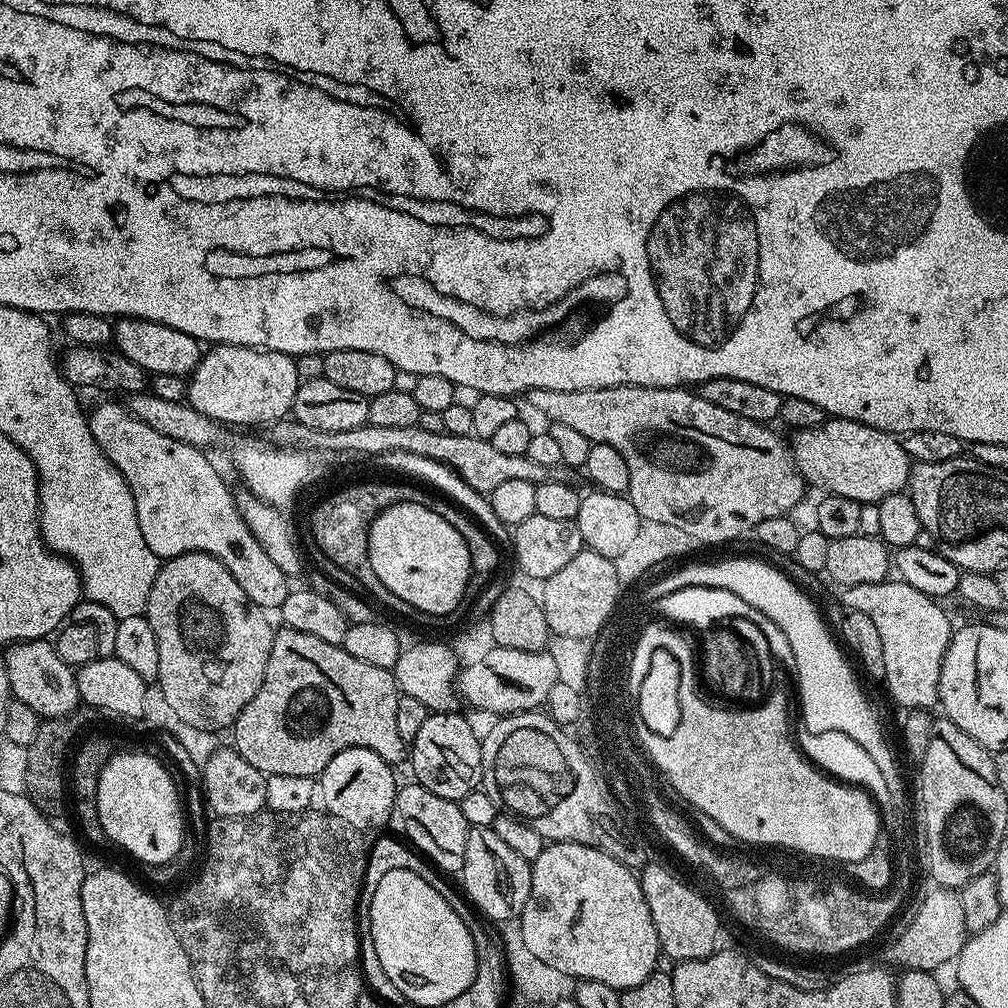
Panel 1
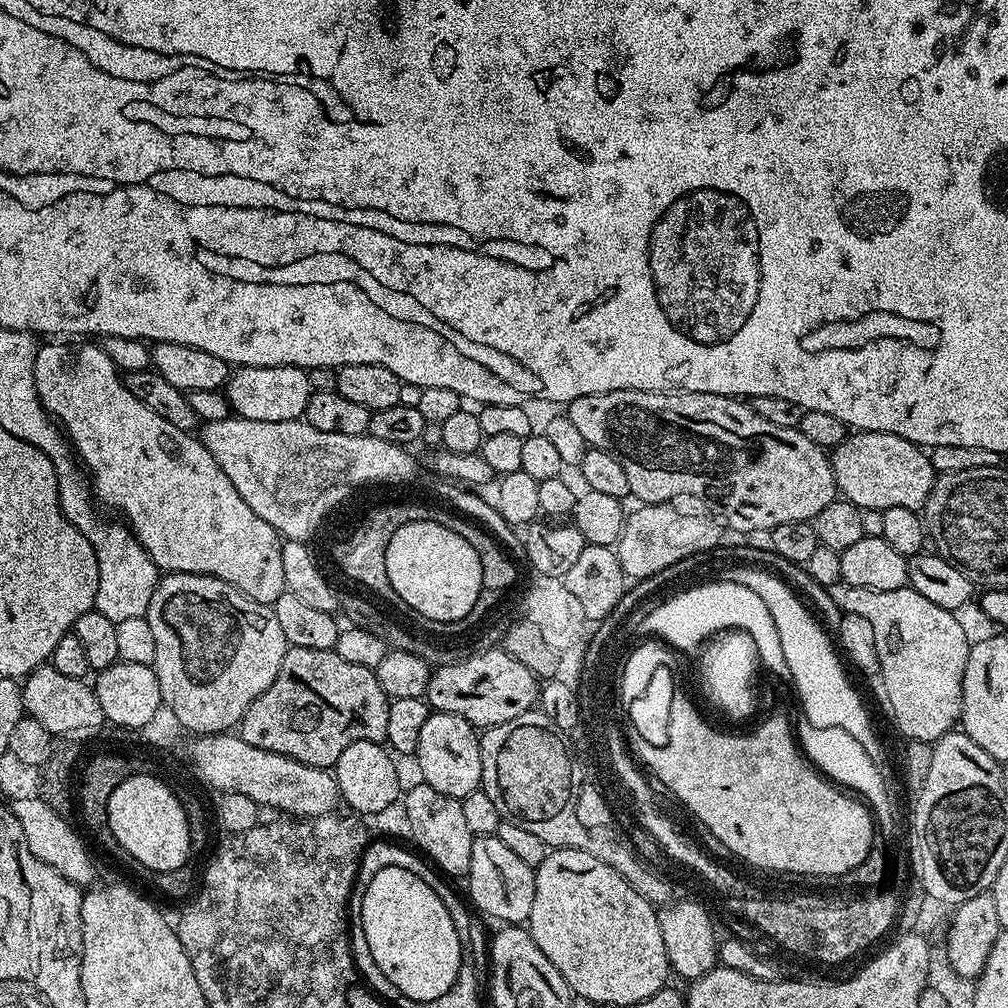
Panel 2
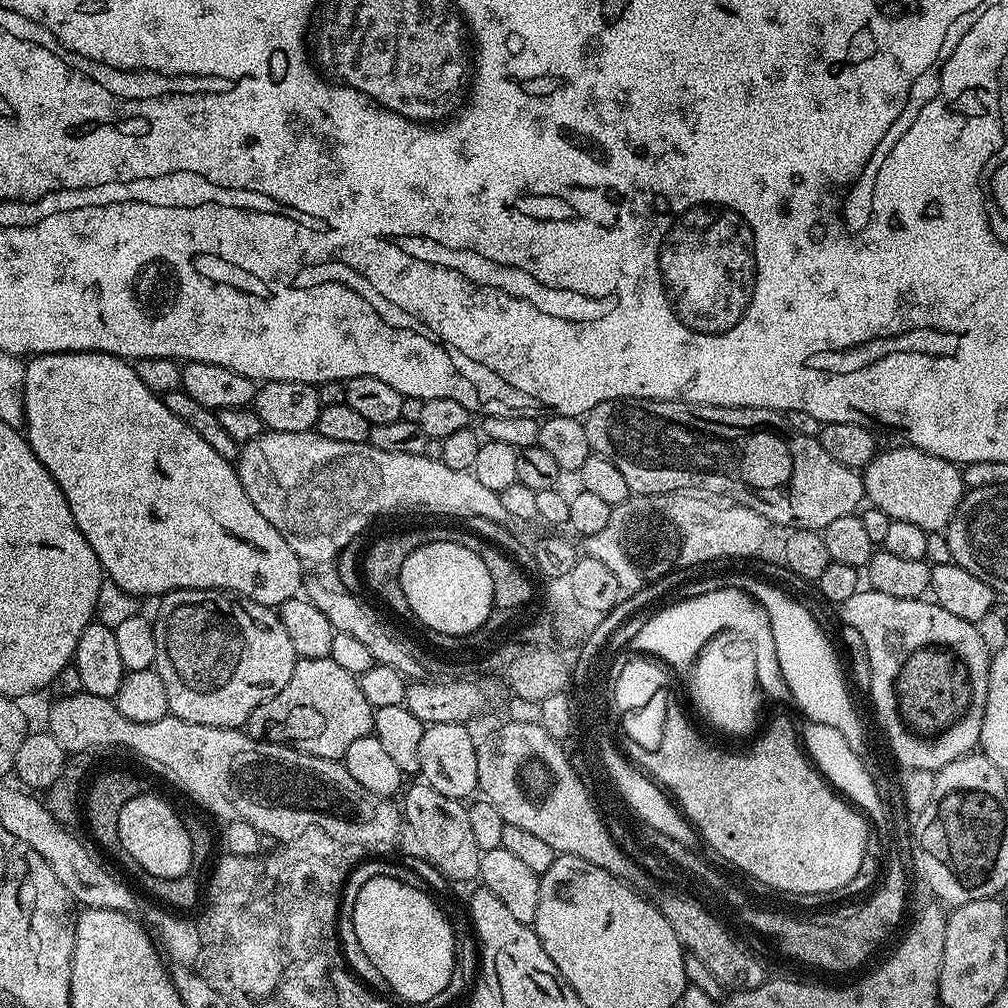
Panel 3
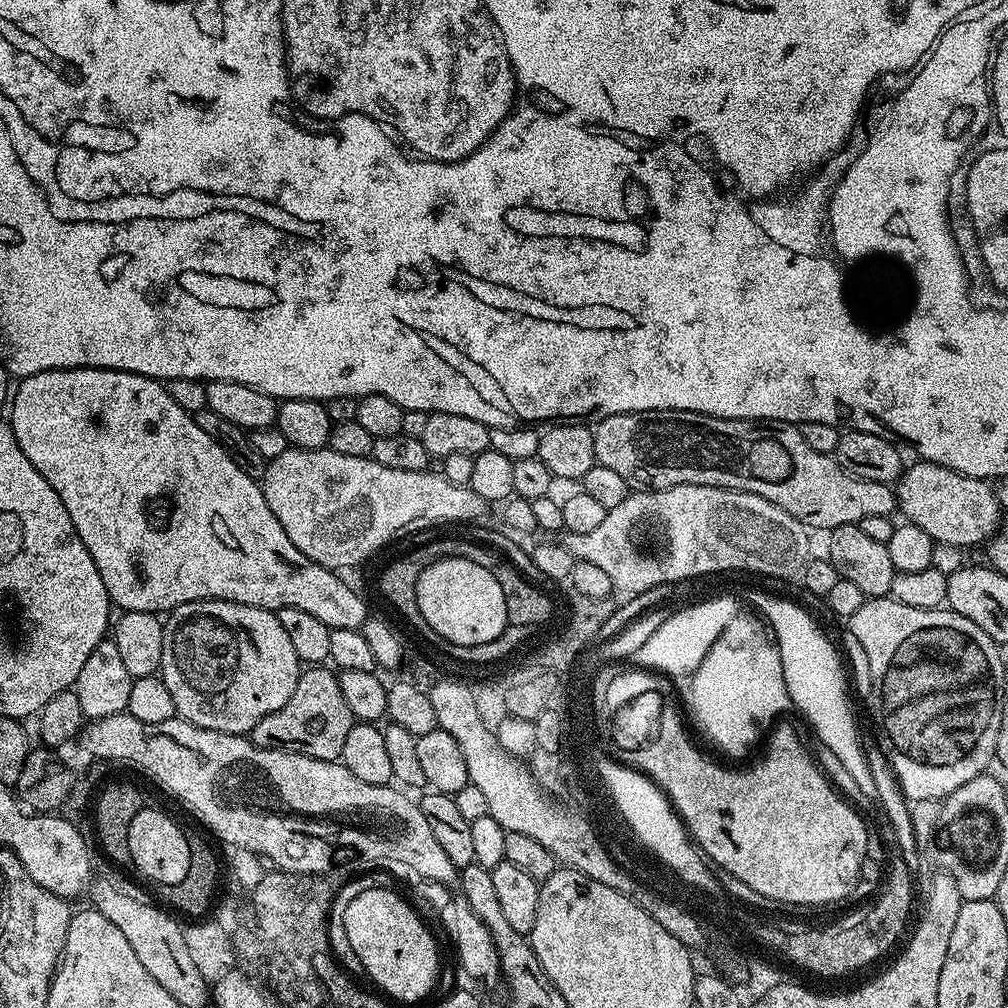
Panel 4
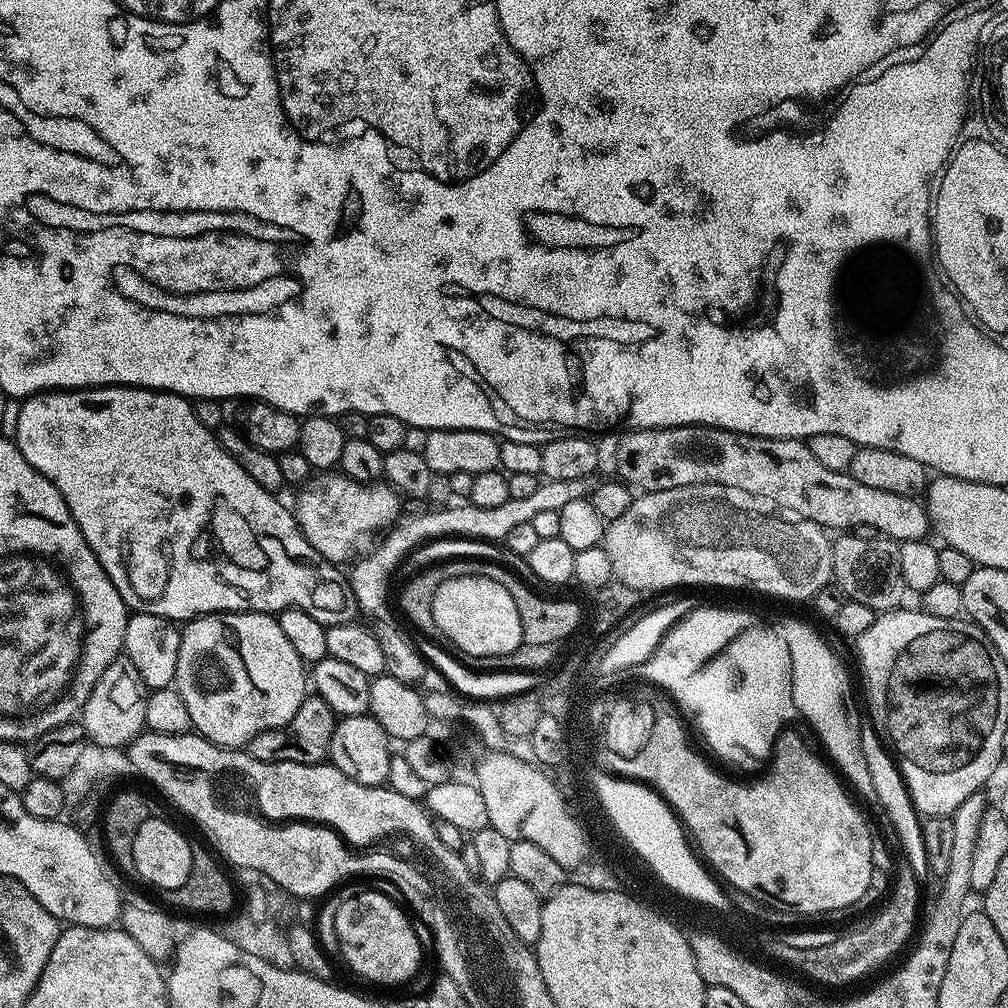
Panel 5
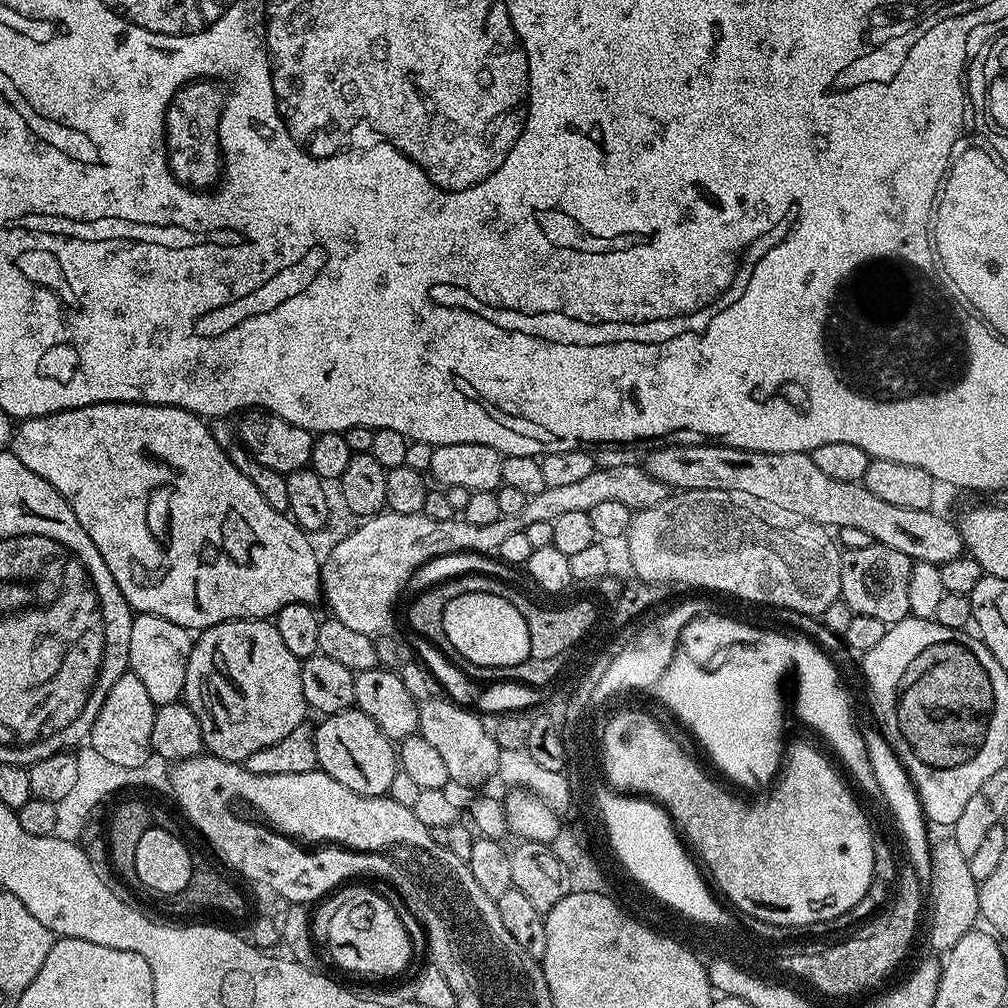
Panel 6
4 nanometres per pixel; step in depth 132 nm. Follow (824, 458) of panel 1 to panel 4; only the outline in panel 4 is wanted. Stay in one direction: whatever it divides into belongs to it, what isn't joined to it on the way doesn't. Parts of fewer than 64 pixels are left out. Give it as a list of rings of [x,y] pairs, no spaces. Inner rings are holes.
[[[927,462],[909,463],[895,485],[898,512],[907,523],[922,526],[936,543],[950,542],[968,550],[971,544],[983,545],[996,535],[1001,523],[1002,507],[993,485],[987,480],[952,472],[946,466]]]

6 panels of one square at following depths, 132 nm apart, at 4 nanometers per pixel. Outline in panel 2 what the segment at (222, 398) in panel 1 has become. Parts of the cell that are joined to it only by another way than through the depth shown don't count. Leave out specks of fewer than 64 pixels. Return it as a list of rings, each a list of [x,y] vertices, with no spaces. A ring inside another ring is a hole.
[[[294,366],[237,367],[229,375],[226,385],[229,409],[237,416],[258,422],[286,422],[301,419],[306,410],[306,402],[310,402],[312,394],[307,371]]]

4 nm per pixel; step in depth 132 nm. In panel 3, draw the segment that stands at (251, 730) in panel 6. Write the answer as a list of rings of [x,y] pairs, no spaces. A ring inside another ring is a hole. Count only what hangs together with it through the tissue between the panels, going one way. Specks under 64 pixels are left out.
[[[214,588],[174,590],[159,597],[157,604],[160,605],[152,620],[156,643],[154,670],[162,678],[162,686],[166,686],[171,715],[202,726],[243,729],[250,714],[290,682],[298,657],[279,615],[265,604]]]

